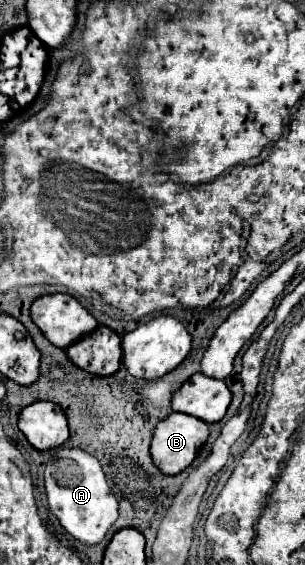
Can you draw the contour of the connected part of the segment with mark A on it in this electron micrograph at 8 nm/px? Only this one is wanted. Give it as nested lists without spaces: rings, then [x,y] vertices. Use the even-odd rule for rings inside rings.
[[[58,447],[54,457],[46,463],[44,483],[48,495],[48,507],[58,517],[62,527],[86,545],[96,545],[104,539],[106,531],[118,519],[118,501],[104,477],[102,465],[96,457],[84,449]]]

